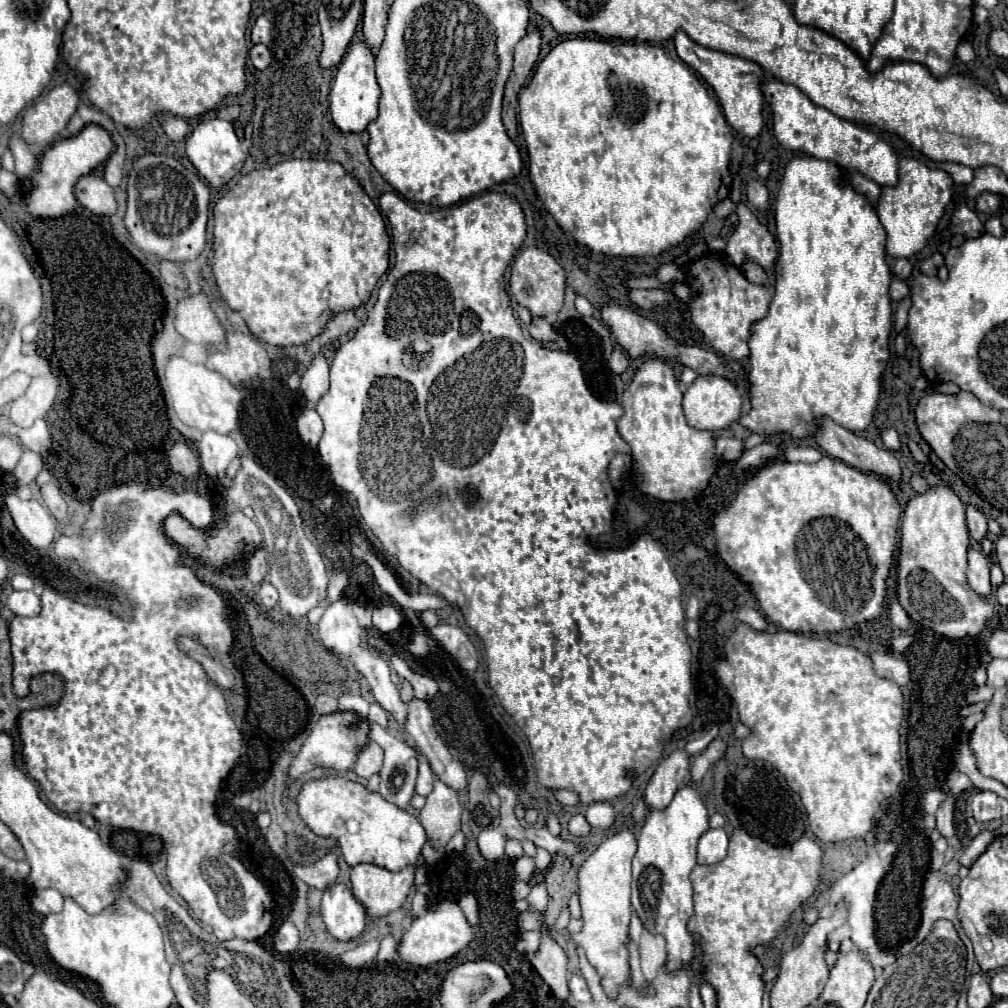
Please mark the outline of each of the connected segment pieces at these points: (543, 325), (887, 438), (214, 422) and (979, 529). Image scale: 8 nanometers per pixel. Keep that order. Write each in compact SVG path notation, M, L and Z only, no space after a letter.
M533 317L533 321L527 325L527 329L529 329L529 335L537 341L553 341L557 335L547 317Z
M885 429L881 433L881 439L883 439L883 445L891 451L901 451L901 441L899 441L899 435L895 429Z
M173 355L167 359L165 377L167 377L167 385L171 389L171 397L173 397L177 417L185 425L195 427L199 431L211 429L211 431L225 433L225 435L237 429L241 393L221 373L209 371L203 363L191 363L185 357Z
M967 505L967 527L975 541L981 541L987 535L987 519L973 505Z

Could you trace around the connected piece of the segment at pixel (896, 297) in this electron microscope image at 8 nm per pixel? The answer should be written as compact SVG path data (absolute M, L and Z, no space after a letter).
M891 277L891 285L889 285L891 289L889 289L889 295L891 295L891 299L893 301L901 301L903 297L907 297L909 295L909 287L905 285L905 281L901 281L899 277Z

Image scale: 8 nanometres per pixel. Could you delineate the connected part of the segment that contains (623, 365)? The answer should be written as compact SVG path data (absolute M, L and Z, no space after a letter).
M615 347L613 353L611 353L611 359L609 359L609 367L611 367L611 371L617 373L617 375L623 375L623 373L627 371L627 365L629 365L629 359L627 359L625 351L619 349L619 347Z

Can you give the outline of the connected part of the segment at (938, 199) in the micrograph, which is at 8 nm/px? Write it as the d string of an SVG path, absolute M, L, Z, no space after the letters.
M915 157L899 159L899 181L893 187L881 187L881 195L875 203L875 211L887 231L887 255L911 257L919 253L935 233L935 227L953 199L953 179L939 169L929 169Z

